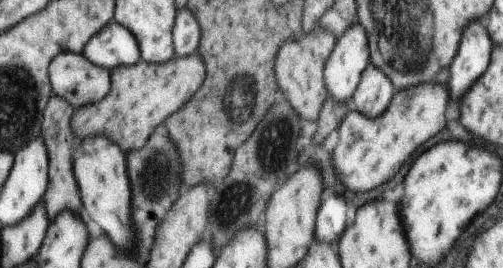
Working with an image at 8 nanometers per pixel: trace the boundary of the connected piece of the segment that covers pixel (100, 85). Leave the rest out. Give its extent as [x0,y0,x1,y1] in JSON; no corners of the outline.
[49,52,110,108]

